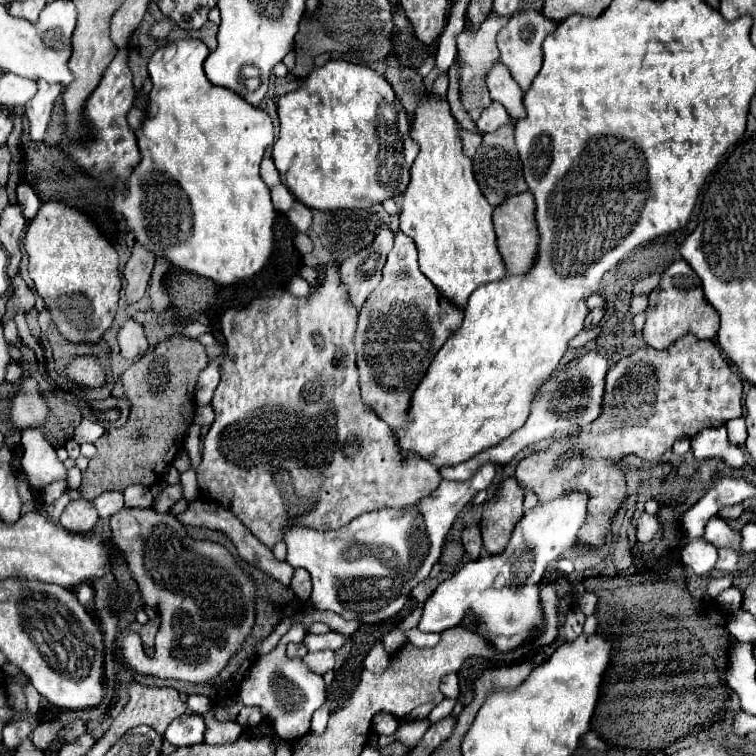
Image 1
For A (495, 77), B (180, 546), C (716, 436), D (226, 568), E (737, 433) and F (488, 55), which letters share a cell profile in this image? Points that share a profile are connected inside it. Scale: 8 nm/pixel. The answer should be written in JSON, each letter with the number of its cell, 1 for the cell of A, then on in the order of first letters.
{"A":1,"B":2,"C":3,"D":2,"E":4,"F":5}

